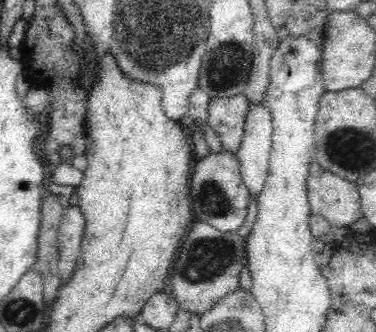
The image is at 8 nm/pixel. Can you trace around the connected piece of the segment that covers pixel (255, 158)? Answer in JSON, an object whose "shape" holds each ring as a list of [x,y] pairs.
{"shape":[[[265,101],[260,105],[248,103],[248,117],[244,121],[244,137],[237,156],[241,178],[249,197],[258,200],[268,177],[269,153],[272,149],[273,123]]]}

